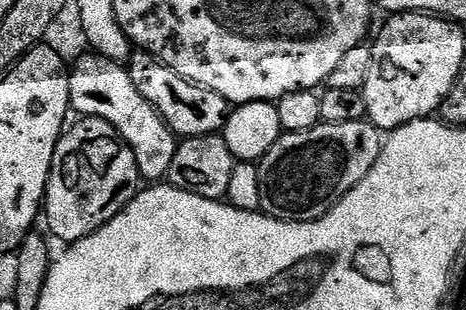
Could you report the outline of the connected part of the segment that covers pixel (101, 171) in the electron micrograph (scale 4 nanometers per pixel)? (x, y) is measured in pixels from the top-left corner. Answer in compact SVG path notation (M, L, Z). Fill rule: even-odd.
M102 119L78 120L57 142L43 204L43 219L49 222L50 233L65 245L77 243L107 225L143 187L135 153L118 131Z

